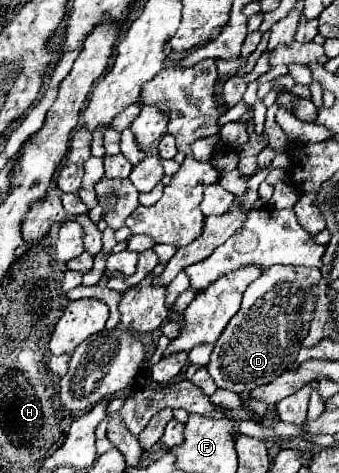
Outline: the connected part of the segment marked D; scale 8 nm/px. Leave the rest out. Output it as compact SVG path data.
M271 266L261 278L249 284L241 310L213 344L207 372L217 388L245 392L289 370L301 350L301 338L305 338L309 322L313 320L313 306L317 302L317 298L313 298L315 284L317 268L303 266Z

